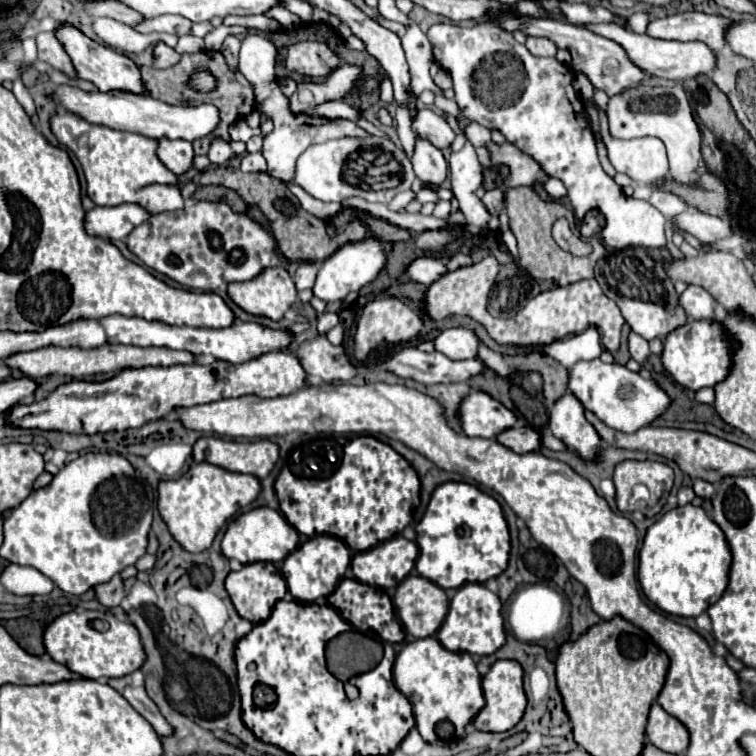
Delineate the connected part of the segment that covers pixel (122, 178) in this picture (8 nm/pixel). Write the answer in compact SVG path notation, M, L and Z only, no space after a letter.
M57 113L51 119L51 129L59 143L71 149L79 159L83 175L87 179L87 195L95 205L135 203L151 215L183 207L179 187L173 186L179 185L179 181L175 173L169 171L155 155L155 139L127 131L111 131L109 127L95 127L93 123L75 119L75 115L67 113Z

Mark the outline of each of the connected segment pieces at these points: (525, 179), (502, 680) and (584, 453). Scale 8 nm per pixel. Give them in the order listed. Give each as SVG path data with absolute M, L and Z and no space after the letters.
M489 141L487 143L491 163L493 165L505 165L511 171L511 185L535 185L545 183L549 175L541 169L541 165L521 149L517 149L513 143L503 141L501 145Z
M495 661L491 665L491 669L487 671L487 675L483 675L481 687L483 687L485 705L473 717L473 721L471 721L473 727L477 731L491 731L491 733L499 733L499 731L507 731L507 729L515 727L519 723L519 719L523 717L523 711L527 705L527 697L523 691L523 669L519 667L519 663Z
M573 393L561 395L549 409L551 433L583 459L595 459L599 435L585 419L585 409Z

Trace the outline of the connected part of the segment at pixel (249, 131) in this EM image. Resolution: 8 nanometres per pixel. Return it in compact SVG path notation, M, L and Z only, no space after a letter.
M240 119L229 126L229 134L232 140L246 143L253 135L260 135L261 128L250 128L244 119Z

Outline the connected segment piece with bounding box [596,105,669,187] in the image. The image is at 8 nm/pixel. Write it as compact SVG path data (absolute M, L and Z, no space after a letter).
M598 105L596 107L599 112L601 136L605 139L611 165L619 173L629 175L641 185L661 187L669 171L663 141L657 137L611 139L607 115Z

